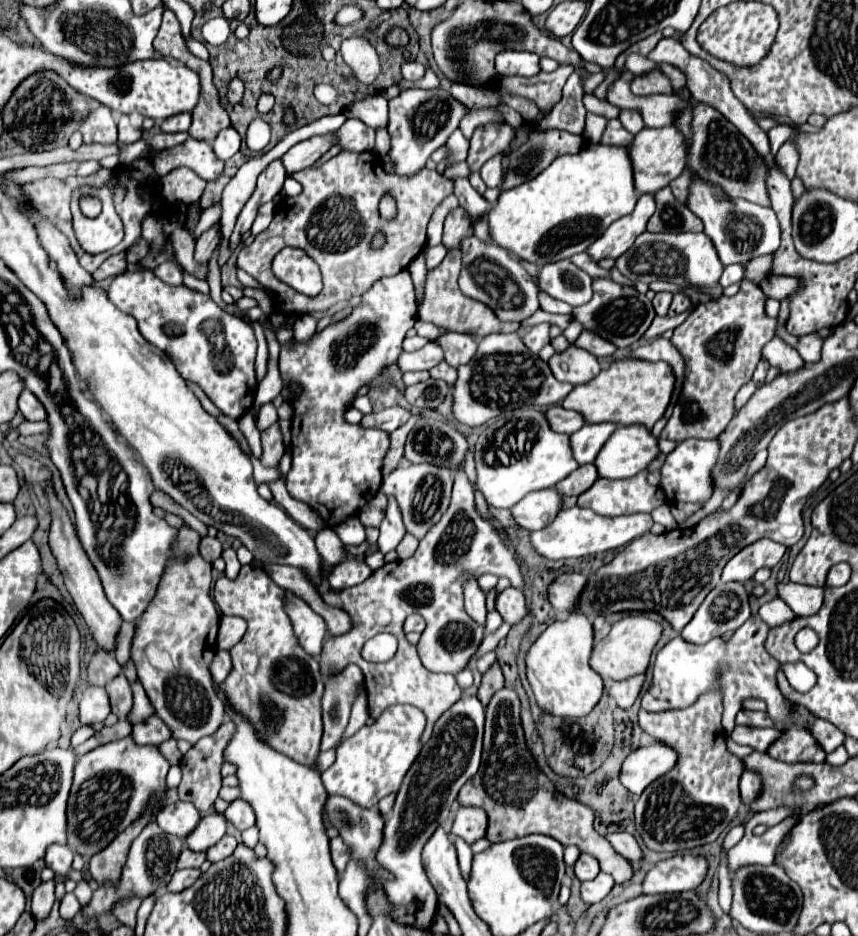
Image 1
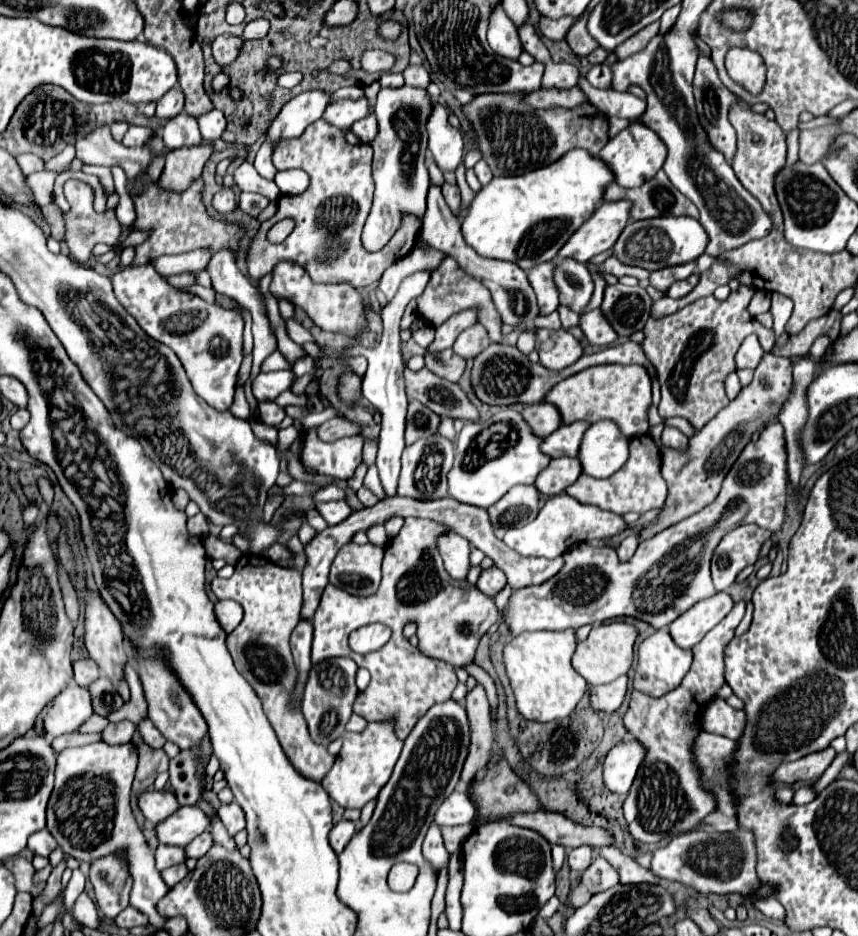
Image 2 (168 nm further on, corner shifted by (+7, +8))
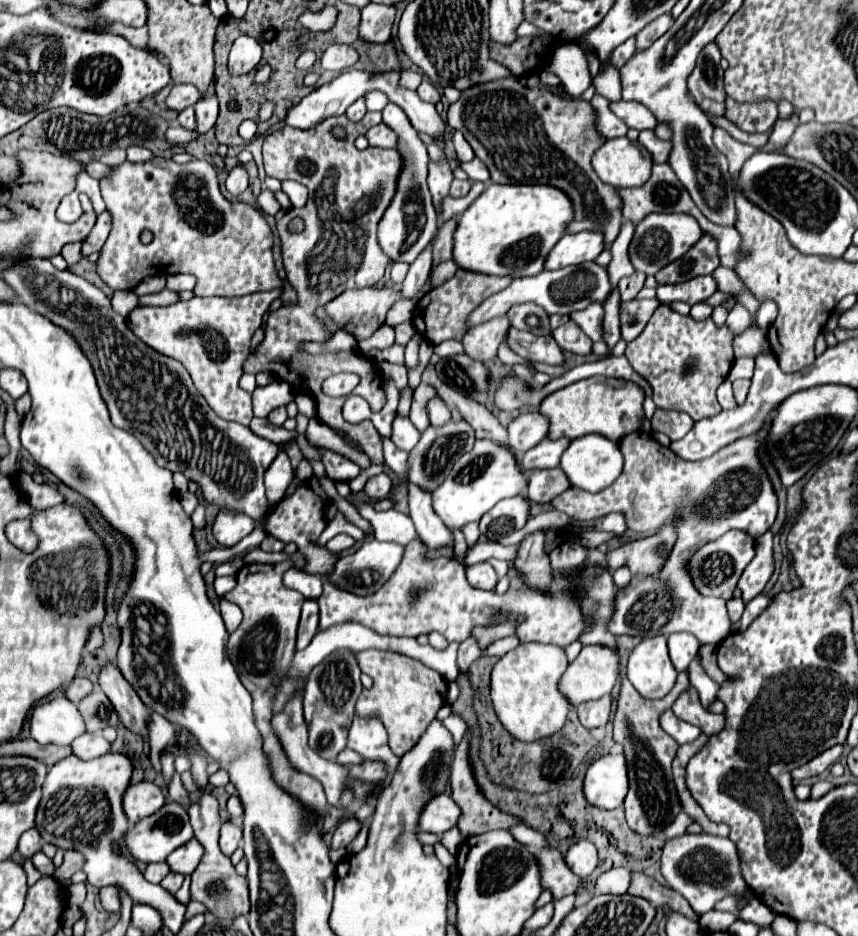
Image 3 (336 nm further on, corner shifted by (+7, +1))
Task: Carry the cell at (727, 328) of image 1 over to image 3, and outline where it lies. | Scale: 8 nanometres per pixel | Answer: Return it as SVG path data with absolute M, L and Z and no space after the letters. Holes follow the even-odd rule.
M659 306L645 330L627 344L625 356L651 384L657 408L685 412L693 420L703 420L721 412L715 390L727 378L733 364L733 340L735 334L727 324L717 326L711 318L693 320L689 314L683 316L667 306Z

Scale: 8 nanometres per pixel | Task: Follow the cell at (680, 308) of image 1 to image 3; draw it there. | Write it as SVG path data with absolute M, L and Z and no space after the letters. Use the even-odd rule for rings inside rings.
M703 276L703 278L693 278L689 282L681 282L681 284L671 284L671 286L659 286L657 288L657 298L661 302L687 302L687 304L697 304L705 298L709 298L713 292L717 290L717 284L711 276Z

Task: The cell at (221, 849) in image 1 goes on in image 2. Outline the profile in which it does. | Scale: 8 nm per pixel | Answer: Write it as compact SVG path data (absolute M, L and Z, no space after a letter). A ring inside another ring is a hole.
M205 831L205 833L201 833L199 837L195 837L195 839L185 847L185 855L187 855L189 859L199 859L199 857L203 857L209 849L211 849L211 835L209 835L209 831Z

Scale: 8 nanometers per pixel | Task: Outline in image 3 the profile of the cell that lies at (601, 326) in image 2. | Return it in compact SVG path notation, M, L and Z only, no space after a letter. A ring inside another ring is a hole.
M613 292L607 302L603 302L603 310L605 310L605 316L603 316L603 342L613 348L619 338L621 338L621 332L619 332L619 292Z

